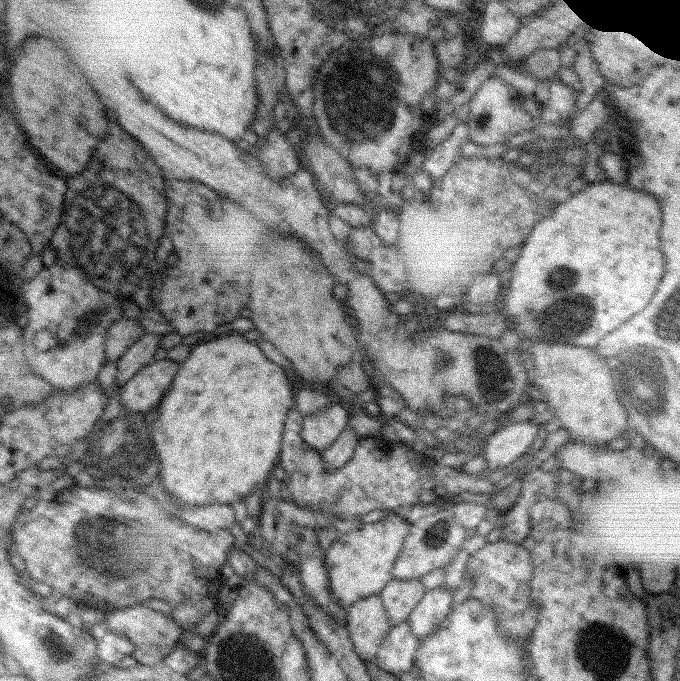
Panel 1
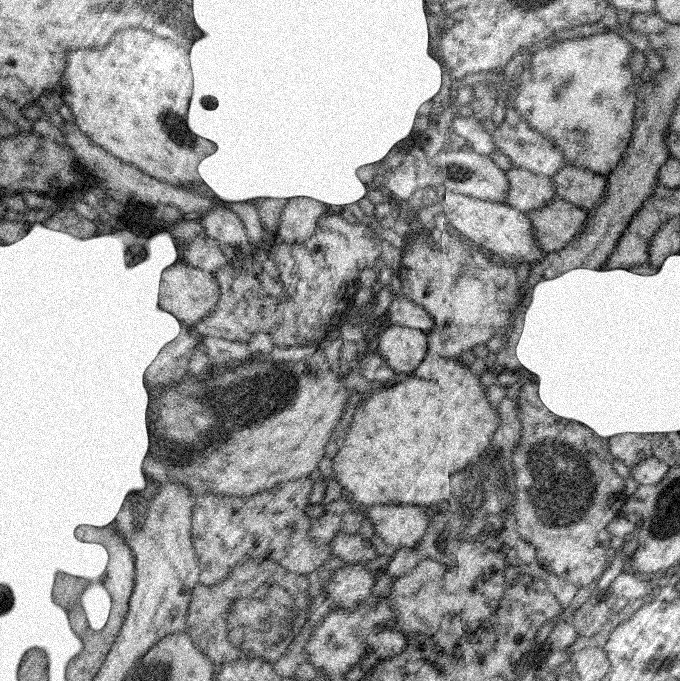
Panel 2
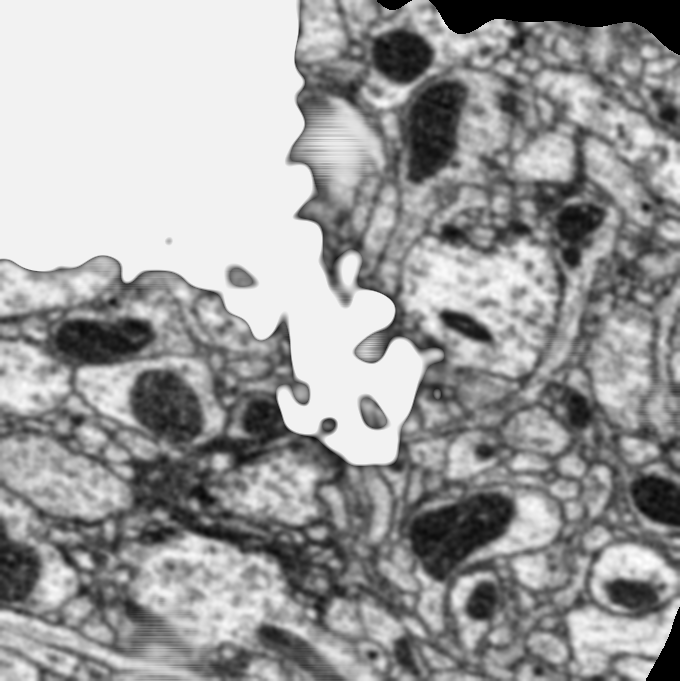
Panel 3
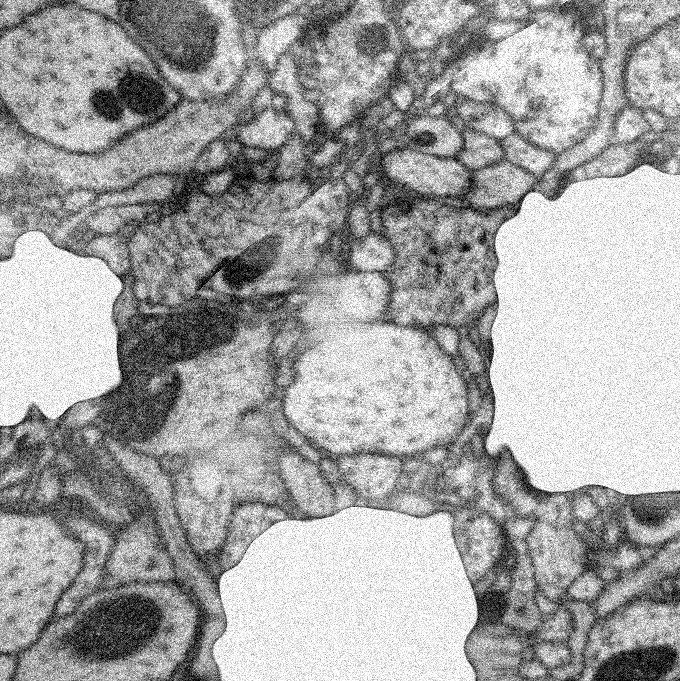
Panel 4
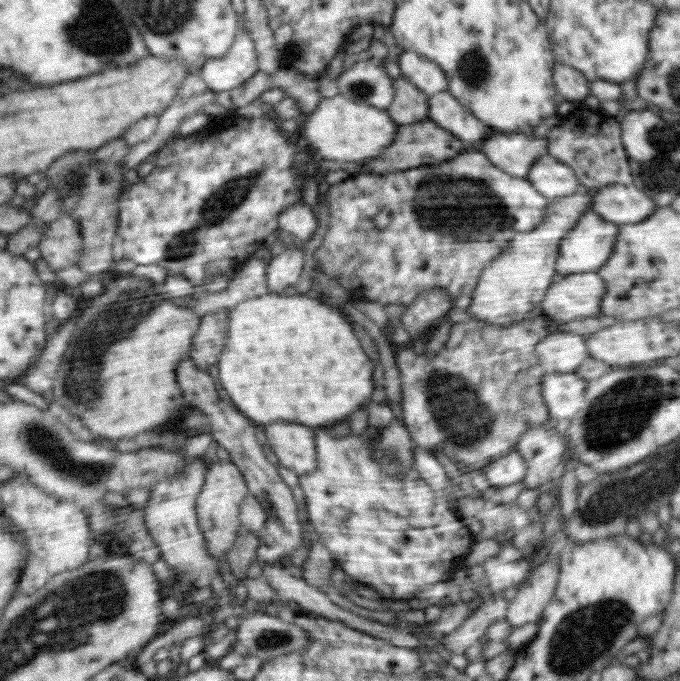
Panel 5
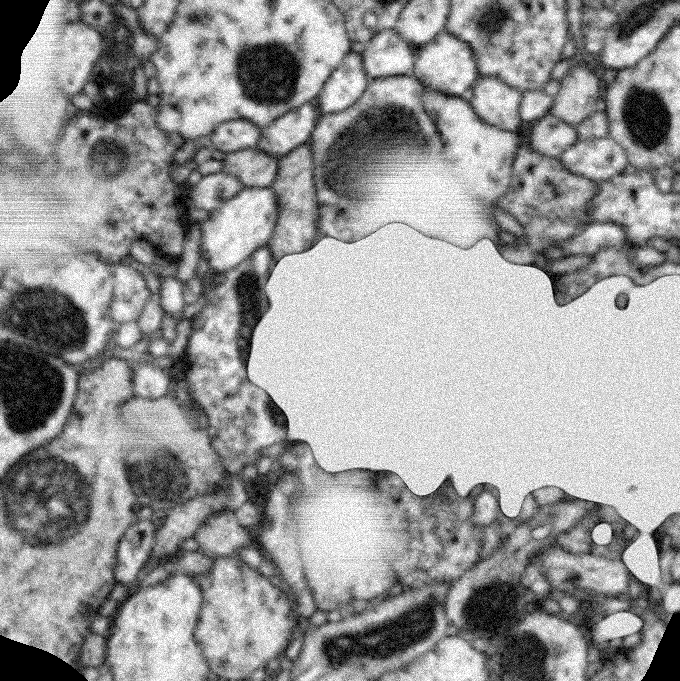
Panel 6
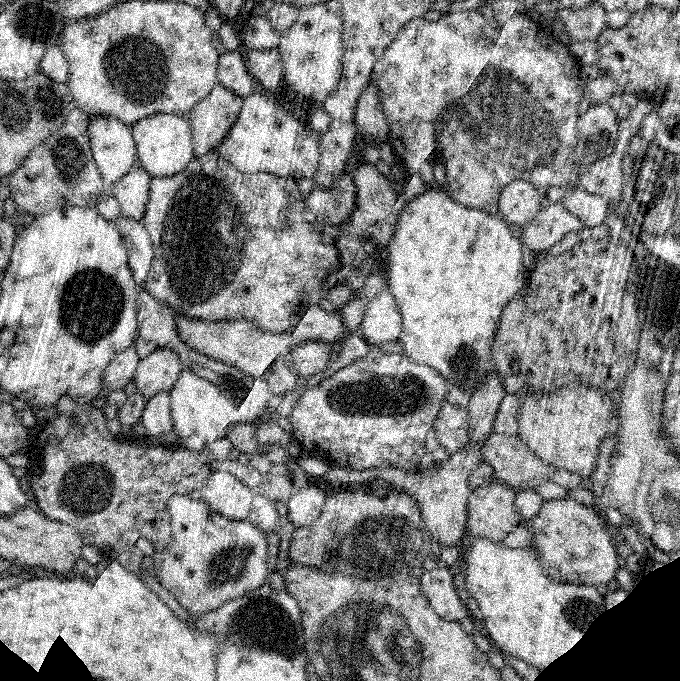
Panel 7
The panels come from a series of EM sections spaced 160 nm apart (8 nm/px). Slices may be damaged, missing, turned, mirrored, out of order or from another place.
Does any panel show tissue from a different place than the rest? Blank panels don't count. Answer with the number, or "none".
3

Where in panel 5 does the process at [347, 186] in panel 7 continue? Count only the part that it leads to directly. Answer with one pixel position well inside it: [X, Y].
[433, 304]

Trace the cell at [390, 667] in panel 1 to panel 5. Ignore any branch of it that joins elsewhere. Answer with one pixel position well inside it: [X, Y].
[443, 109]

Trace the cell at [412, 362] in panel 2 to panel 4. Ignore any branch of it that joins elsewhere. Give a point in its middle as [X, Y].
[364, 296]

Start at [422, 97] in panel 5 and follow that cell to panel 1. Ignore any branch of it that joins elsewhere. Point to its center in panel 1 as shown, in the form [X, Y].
[401, 599]

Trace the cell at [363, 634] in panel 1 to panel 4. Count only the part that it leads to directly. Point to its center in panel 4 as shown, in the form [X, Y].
[505, 183]

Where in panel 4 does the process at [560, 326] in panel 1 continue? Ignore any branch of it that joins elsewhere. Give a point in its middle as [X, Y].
[70, 79]

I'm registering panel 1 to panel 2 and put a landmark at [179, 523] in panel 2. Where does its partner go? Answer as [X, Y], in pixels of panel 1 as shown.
[215, 173]

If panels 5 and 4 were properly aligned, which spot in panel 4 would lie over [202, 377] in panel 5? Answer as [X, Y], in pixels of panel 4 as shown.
[249, 408]

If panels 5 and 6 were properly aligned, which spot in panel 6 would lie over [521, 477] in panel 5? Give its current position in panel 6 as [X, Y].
[638, 213]

